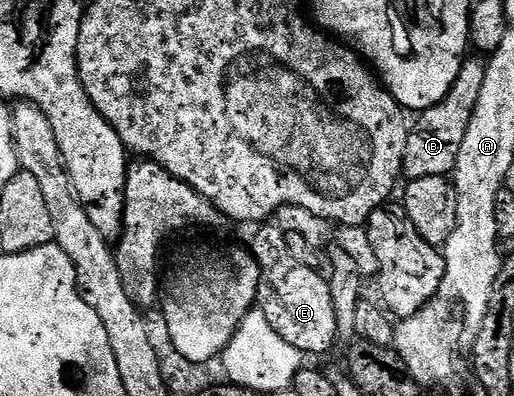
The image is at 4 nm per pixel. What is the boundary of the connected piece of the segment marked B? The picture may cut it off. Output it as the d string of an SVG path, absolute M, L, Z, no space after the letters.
M464 58L461 69L457 73L457 81L449 89L449 93L437 105L414 120L407 133L407 144L403 157L402 174L408 180L421 177L447 177L452 174L457 165L457 153L461 149L461 141L465 139L465 129L469 127L469 117L477 105L477 97L481 93L481 85L485 85L486 62L482 58Z

